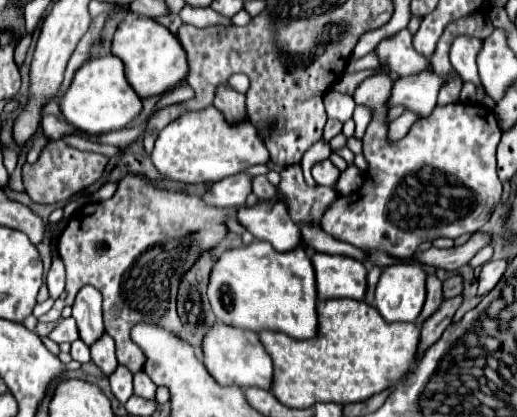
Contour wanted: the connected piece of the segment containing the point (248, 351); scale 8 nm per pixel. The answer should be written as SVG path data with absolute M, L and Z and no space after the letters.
M217 321L203 335L201 349L203 349L203 365L219 385L237 385L241 389L247 389L247 387L271 389L273 363L265 353L265 349L261 347L257 333L249 329L237 329Z

